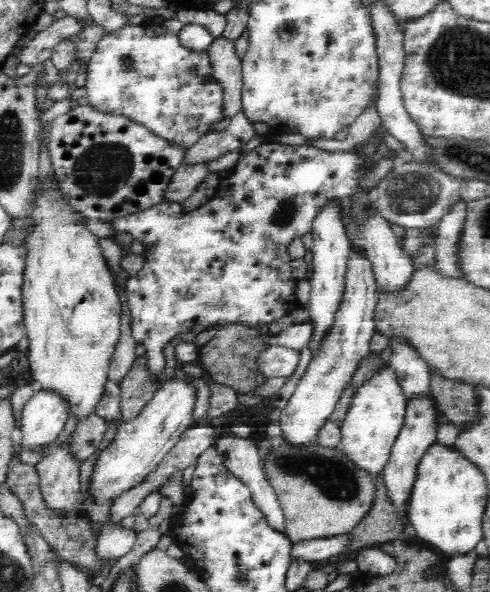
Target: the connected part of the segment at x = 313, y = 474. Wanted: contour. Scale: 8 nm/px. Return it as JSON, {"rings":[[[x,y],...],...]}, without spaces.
{"rings":[[[278,439],[274,442],[276,447],[274,444],[269,451],[260,452],[261,464],[267,481],[278,496],[286,522],[284,533],[292,544],[305,540],[331,539],[353,532],[358,523],[371,512],[372,504],[375,504],[377,485],[374,479],[353,466],[351,460],[340,449],[340,442],[337,448],[323,448],[319,444],[313,444],[310,448],[293,448],[284,440]]]}

